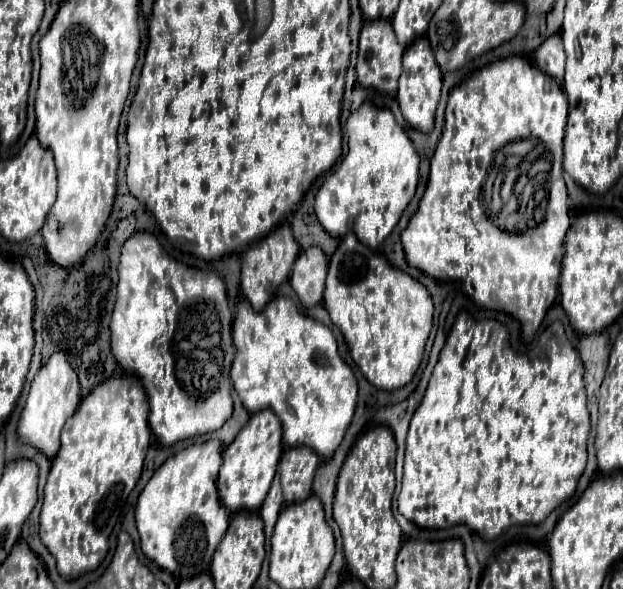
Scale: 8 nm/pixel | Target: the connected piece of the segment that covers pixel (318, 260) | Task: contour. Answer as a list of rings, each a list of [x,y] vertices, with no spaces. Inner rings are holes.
[[[309,247],[297,257],[291,273],[291,287],[295,289],[305,307],[321,303],[327,267],[329,259],[319,247]]]

